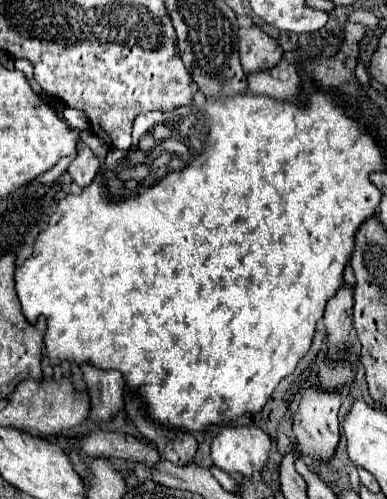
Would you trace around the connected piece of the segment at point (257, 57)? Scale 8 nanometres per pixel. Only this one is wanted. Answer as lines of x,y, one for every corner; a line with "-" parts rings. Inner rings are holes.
259,27
239,29
239,53
247,75
259,73
261,69
271,69
277,61
281,61
281,47

